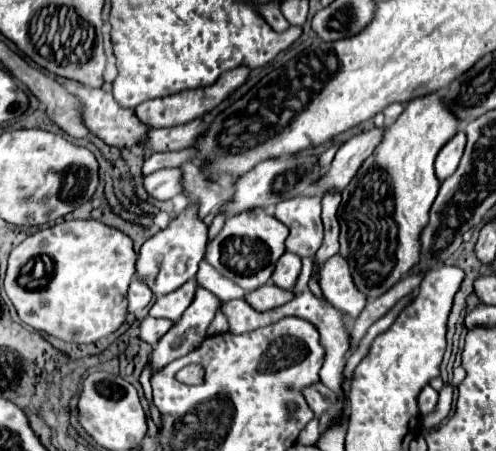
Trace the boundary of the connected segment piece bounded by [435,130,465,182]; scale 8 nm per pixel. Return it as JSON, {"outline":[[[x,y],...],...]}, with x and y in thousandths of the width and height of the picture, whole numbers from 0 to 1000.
{"outline":[[[925,288],[917,306],[909,306],[893,328],[889,337],[881,341],[881,355],[877,355],[877,386],[881,386],[881,399],[893,404],[897,395],[905,395],[921,368],[925,368],[925,355],[933,346],[933,328],[938,328],[938,293]]]}

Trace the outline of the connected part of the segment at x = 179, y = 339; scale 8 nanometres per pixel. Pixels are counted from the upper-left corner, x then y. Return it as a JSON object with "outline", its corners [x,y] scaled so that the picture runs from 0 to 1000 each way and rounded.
{"outline":[[[397,634],[385,678],[308,772],[308,785],[300,794],[308,825],[393,776],[413,754],[417,723],[433,705],[438,683],[442,661],[433,661],[433,652],[425,652],[421,643],[409,643],[409,634]]]}

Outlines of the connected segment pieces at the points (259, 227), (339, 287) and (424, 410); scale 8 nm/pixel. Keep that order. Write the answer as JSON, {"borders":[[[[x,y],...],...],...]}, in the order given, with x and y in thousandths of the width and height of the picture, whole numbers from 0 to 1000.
{"borders":[[[[530,461],[498,466],[458,483],[442,523],[417,545],[413,576],[425,590],[433,590],[433,599],[442,599],[454,616],[466,616],[466,625],[486,634],[494,652],[502,652],[542,625],[558,576],[575,559],[579,519],[579,501],[563,492],[554,479],[538,479]]],[[[675,563],[655,581],[643,630],[667,678],[683,683],[704,705],[720,705],[740,674],[740,656],[720,643],[708,599],[688,563]]],[[[857,856],[857,860],[849,865],[849,874],[845,874],[845,914],[849,914],[849,922],[869,918],[869,909],[877,909],[881,882],[885,882],[885,874],[881,874],[881,865],[873,865],[869,856]]]]}

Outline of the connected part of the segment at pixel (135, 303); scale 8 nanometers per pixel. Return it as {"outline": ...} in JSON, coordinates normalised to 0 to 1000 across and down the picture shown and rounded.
{"outline":[[[268,621],[264,634],[260,634],[260,647],[256,647],[256,670],[260,670],[256,692],[272,696],[276,687],[288,687],[288,683],[300,674],[304,656],[308,656],[308,647],[304,647],[288,625]]]}

